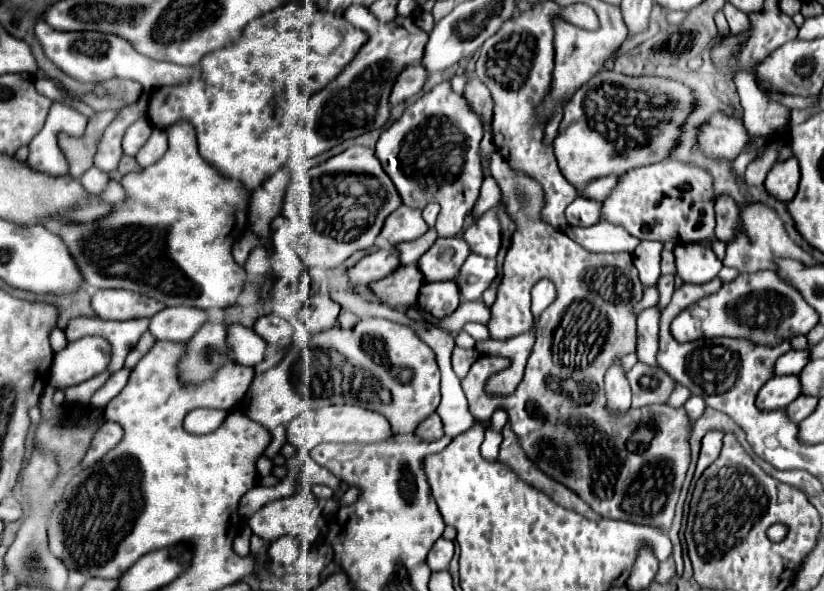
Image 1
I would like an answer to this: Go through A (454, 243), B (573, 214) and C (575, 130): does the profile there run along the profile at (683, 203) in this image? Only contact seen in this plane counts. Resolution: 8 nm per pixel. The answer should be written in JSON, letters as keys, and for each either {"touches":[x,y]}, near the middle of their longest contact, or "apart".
{"A":"apart","B":{"touches":[599,211]},"C":{"touches":[644,166]}}

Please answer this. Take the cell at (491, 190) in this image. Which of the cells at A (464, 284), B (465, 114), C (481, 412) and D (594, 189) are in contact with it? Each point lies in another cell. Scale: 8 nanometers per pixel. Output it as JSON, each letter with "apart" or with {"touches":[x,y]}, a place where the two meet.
{"A":"apart","B":{"touches":[479,194]},"C":{"touches":[498,185]},"D":"apart"}

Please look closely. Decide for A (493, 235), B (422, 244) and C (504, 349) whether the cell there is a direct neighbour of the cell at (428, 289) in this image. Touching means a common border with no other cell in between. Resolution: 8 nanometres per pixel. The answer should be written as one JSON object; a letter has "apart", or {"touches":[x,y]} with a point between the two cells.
{"A":"apart","B":"apart","C":"apart"}

